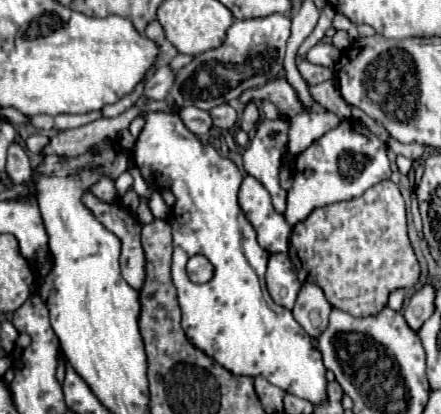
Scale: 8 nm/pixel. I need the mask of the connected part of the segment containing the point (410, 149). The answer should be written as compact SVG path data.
M389 138L389 148L391 148L395 154L403 154L403 156L407 156L407 158L413 160L413 162L417 162L417 160L423 158L423 146L421 146L421 144L401 144L401 142Z

